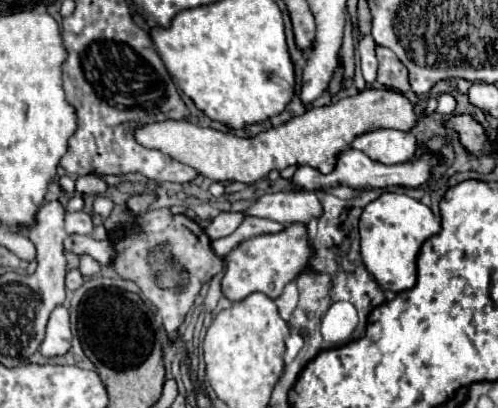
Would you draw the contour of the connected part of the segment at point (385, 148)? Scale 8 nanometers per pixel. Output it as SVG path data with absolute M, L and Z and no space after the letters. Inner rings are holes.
M377 129L359 135L353 143L353 149L363 151L373 161L385 165L397 165L411 161L417 151L417 139L413 133L395 131L395 129Z

